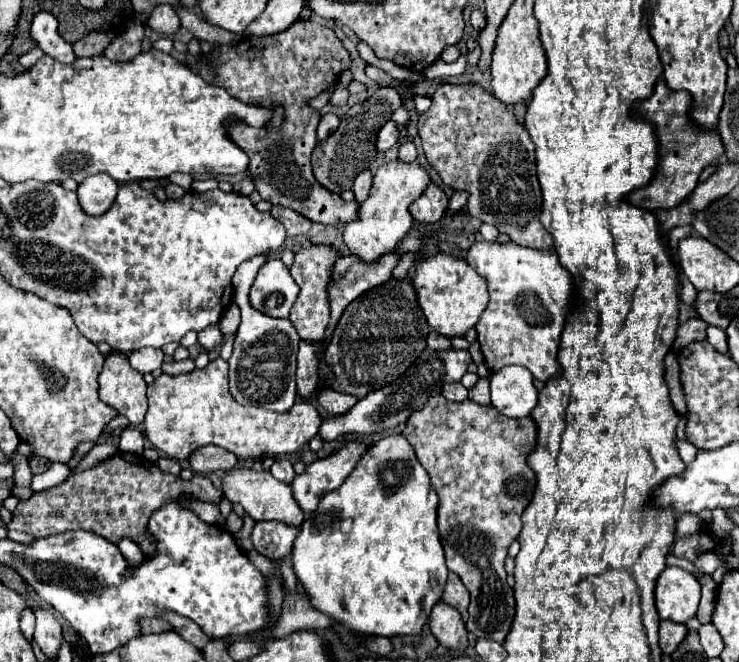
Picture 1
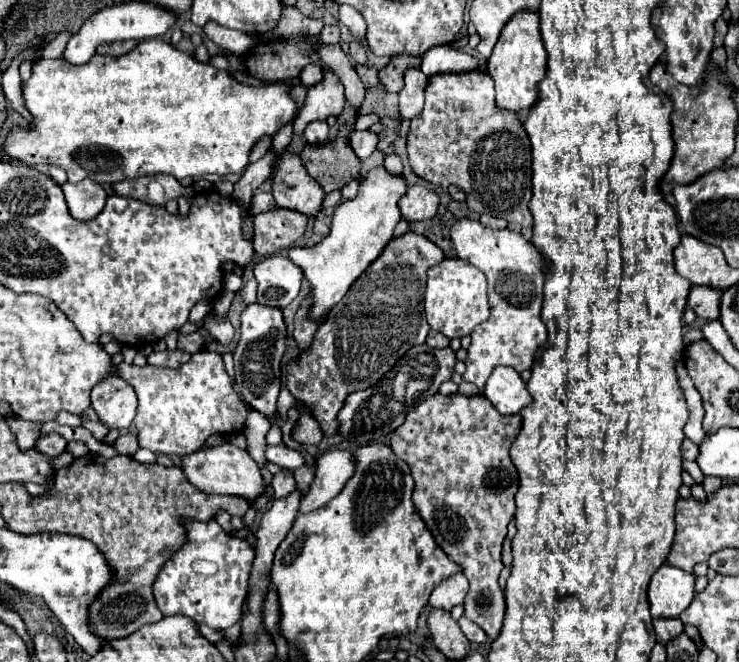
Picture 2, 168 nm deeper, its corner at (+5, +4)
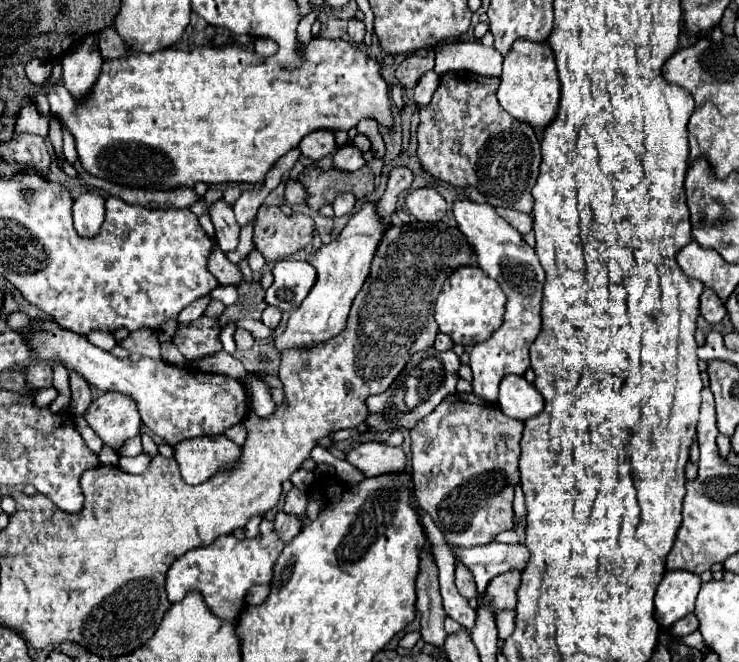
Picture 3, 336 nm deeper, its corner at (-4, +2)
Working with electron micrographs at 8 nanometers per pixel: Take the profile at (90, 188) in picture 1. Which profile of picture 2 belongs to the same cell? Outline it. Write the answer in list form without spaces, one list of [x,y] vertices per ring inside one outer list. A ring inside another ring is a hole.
[[[86,178],[78,184],[72,184],[72,182],[66,182],[62,186],[64,190],[64,196],[66,196],[66,202],[68,202],[68,208],[70,208],[70,214],[76,218],[76,220],[92,220],[94,216],[98,216],[98,212],[104,208],[106,204],[106,190]]]

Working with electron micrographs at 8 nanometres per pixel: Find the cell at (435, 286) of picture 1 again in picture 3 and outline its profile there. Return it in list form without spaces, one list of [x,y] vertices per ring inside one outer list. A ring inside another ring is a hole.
[[[461,266],[449,280],[445,280],[441,294],[435,302],[435,322],[439,330],[447,334],[455,344],[473,346],[487,340],[501,324],[505,314],[507,296],[495,280],[491,280],[479,266]]]

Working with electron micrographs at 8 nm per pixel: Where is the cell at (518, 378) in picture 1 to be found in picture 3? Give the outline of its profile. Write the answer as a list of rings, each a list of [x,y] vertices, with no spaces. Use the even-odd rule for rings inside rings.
[[[509,374],[501,380],[497,406],[501,412],[515,420],[527,420],[543,410],[545,400],[537,392],[537,388],[529,384],[523,376]]]

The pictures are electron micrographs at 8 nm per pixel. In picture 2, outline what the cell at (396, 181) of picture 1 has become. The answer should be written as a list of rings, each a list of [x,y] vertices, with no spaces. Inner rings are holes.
[[[384,166],[372,168],[360,182],[358,196],[336,206],[332,216],[330,234],[312,248],[290,248],[288,258],[300,266],[316,292],[312,296],[312,320],[324,320],[324,314],[342,300],[346,290],[356,278],[384,252],[394,236],[396,224],[402,220],[398,210],[400,198],[406,194],[406,178],[402,174],[390,174]]]

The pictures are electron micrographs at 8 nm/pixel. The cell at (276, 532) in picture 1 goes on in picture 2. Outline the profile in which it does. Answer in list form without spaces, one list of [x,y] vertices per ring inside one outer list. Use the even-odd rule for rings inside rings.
[[[346,450],[326,452],[316,460],[316,468],[318,468],[316,478],[310,490],[300,500],[298,514],[308,514],[316,508],[322,508],[330,498],[334,498],[342,490],[342,486],[354,472],[352,452]]]

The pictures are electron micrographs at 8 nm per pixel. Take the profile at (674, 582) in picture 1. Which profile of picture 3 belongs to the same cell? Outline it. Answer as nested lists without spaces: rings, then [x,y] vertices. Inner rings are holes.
[[[687,570],[665,572],[655,592],[655,620],[663,628],[671,628],[677,620],[695,610],[695,598],[701,588],[701,578]]]

